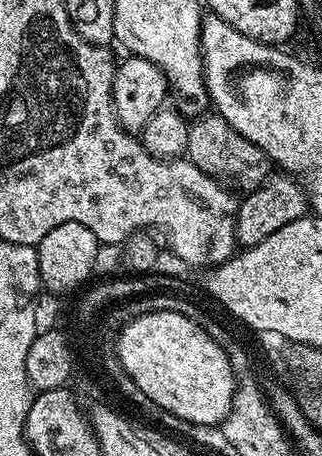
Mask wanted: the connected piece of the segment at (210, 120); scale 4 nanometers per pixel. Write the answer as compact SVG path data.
M204 112L190 123L185 157L210 178L217 178L228 187L242 192L257 189L273 170L271 159L261 152L261 148L257 148L257 144L245 140L241 132L237 132L220 114L214 112Z

